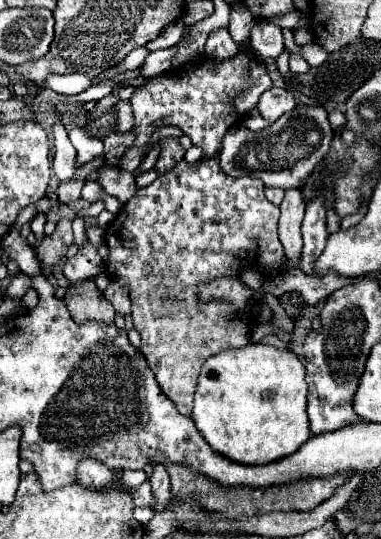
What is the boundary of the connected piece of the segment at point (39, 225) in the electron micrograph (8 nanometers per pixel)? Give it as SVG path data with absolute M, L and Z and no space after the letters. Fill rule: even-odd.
M40 213L32 223L30 223L30 227L32 227L32 233L34 233L34 237L36 237L36 243L34 243L34 247L38 247L40 243L42 243L42 239L44 239L44 223L46 223L46 219L44 219L44 213Z

